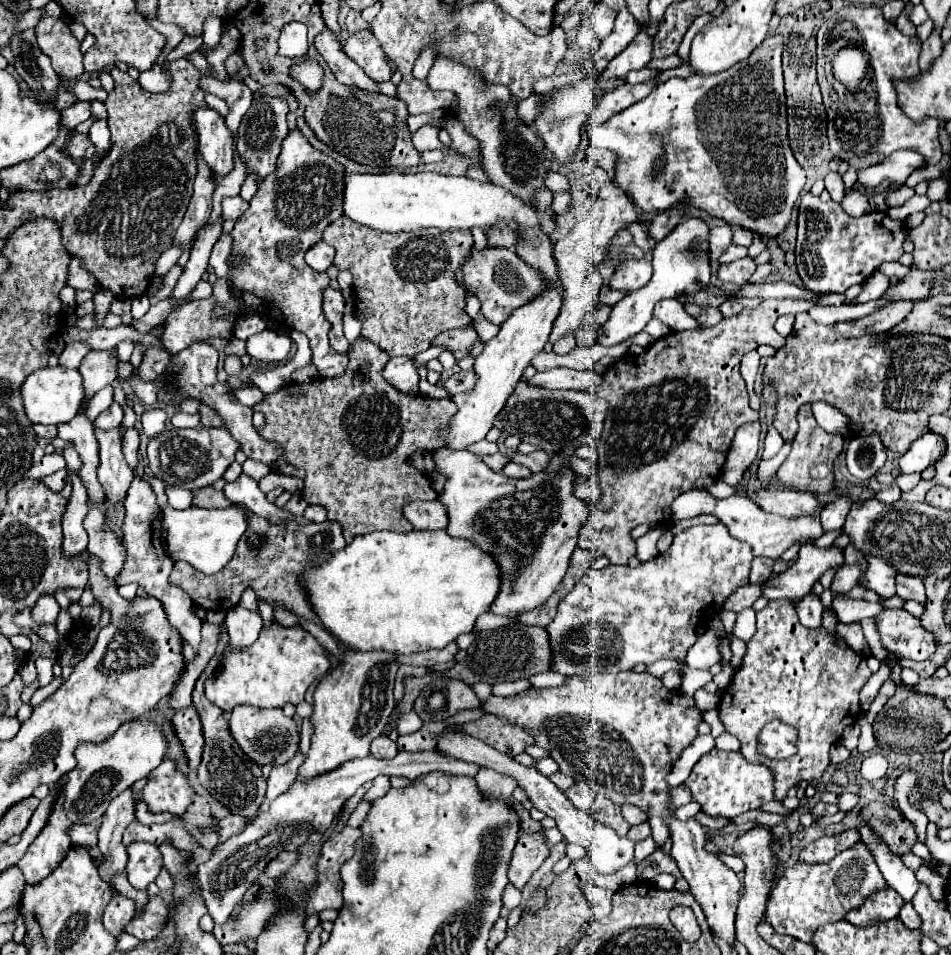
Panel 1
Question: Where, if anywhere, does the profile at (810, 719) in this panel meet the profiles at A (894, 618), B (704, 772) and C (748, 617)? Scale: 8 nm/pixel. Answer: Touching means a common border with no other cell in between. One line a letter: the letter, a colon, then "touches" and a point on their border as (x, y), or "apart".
A: apart
B: touches (772, 775)
C: touches (755, 629)

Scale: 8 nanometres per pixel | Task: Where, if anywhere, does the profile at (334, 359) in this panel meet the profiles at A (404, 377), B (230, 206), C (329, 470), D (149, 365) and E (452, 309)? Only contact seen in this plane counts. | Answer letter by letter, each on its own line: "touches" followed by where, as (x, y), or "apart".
A: apart
B: touches (244, 212)
C: touches (338, 376)
D: touches (166, 347)
E: touches (329, 224)

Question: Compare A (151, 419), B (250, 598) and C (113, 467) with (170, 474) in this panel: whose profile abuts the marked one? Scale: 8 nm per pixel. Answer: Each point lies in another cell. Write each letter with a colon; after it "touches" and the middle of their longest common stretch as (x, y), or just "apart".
A: touches (158, 434)
B: apart
C: apart

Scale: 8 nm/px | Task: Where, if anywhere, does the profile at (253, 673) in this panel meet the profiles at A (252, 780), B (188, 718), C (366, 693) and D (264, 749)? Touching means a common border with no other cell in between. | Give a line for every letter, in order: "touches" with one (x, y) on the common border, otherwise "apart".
A: touches (208, 698)
B: apart
C: touches (324, 676)
D: touches (256, 706)

